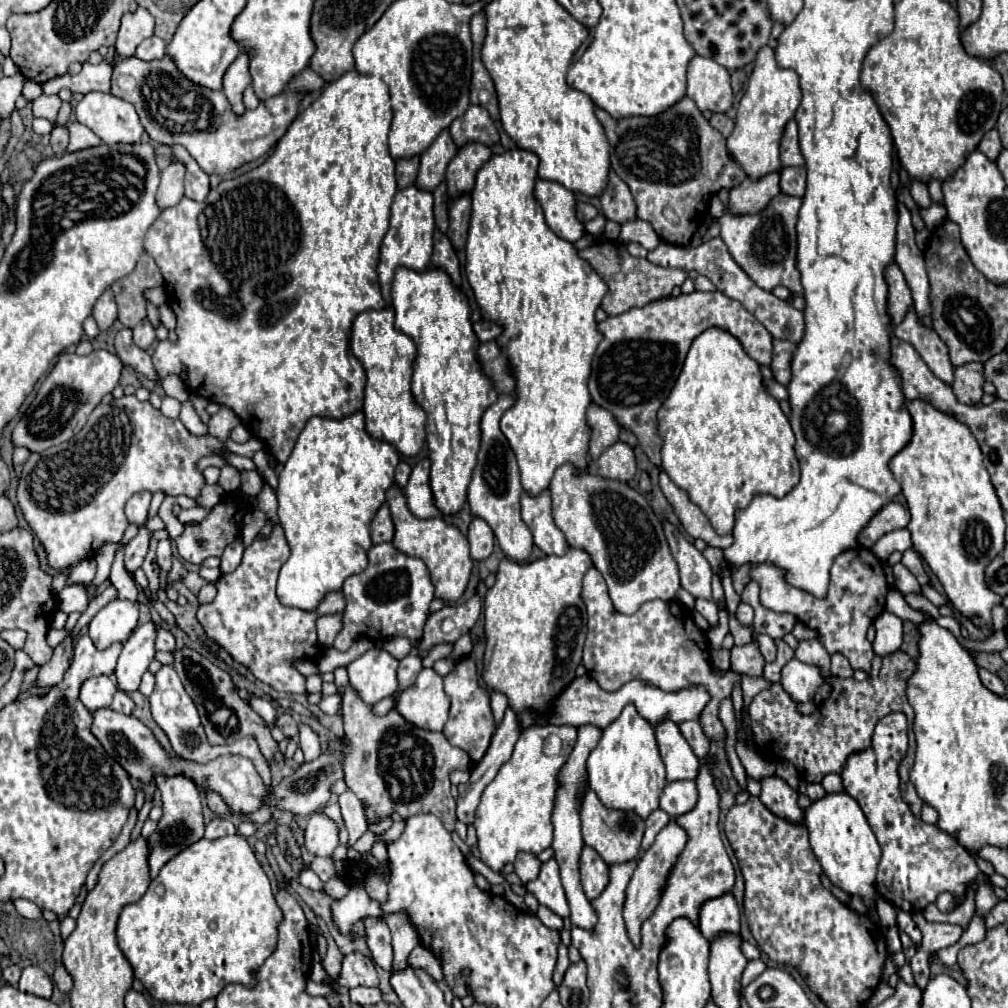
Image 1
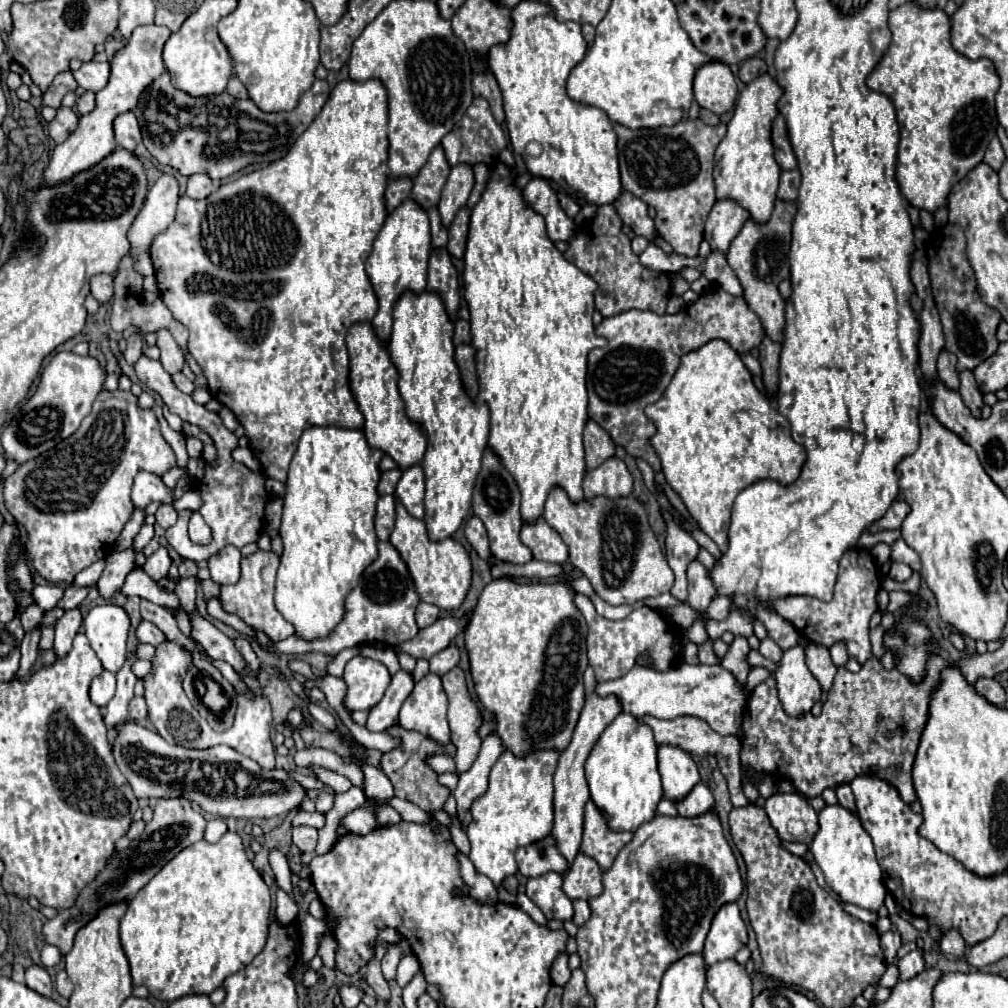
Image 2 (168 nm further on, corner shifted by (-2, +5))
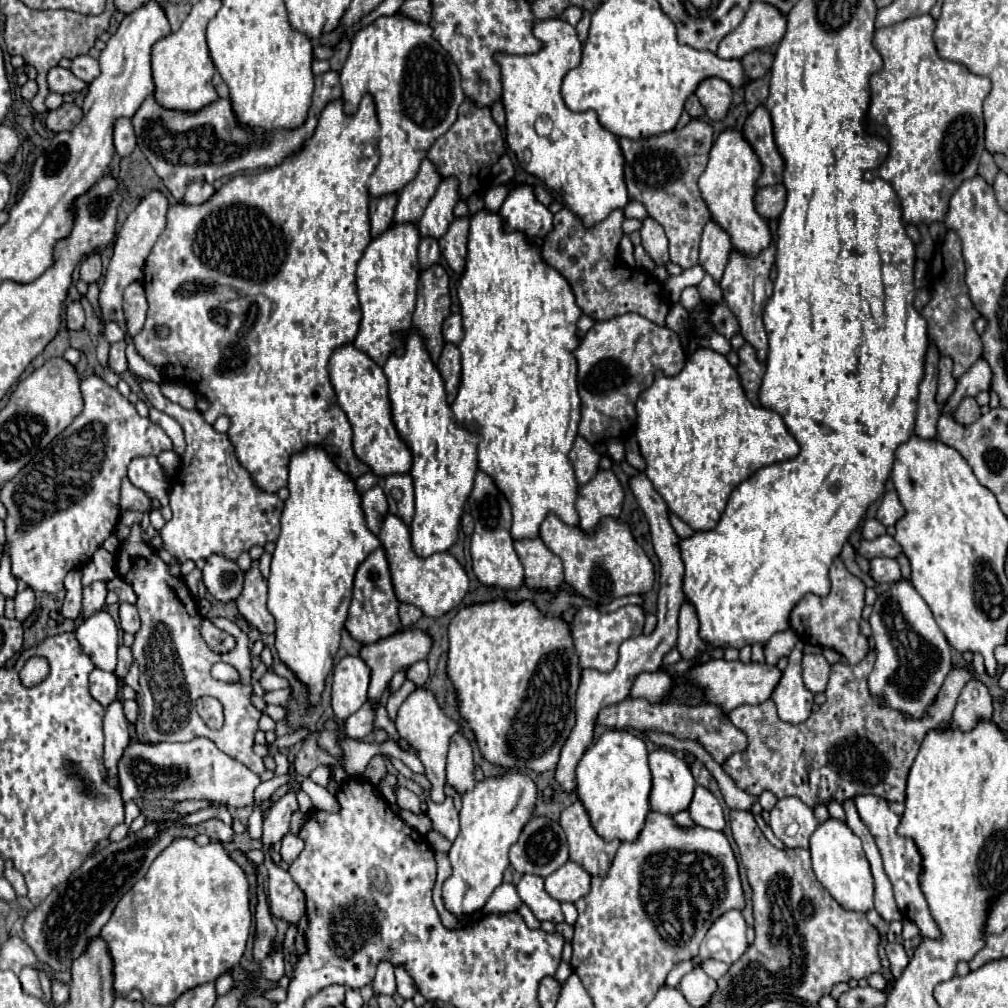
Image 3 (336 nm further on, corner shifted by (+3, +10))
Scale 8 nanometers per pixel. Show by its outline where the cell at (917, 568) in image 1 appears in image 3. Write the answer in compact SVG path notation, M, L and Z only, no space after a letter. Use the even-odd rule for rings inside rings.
M882 535L882 537L872 539L872 541L862 539L858 551L860 551L862 557L874 559L874 557L896 557L902 549L900 549L900 545L894 541L894 537Z

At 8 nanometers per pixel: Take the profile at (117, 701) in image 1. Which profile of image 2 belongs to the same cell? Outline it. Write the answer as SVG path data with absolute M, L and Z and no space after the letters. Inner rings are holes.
M135 696L129 702L129 716L131 716L131 720L141 720L147 716L147 704L145 704L143 696Z

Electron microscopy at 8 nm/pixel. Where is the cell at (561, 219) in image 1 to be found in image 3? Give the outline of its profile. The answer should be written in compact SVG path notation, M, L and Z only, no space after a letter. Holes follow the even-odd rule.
M530 185L514 187L502 203L498 215L502 217L506 233L520 231L526 237L542 239L548 231L552 231L552 213L536 201Z

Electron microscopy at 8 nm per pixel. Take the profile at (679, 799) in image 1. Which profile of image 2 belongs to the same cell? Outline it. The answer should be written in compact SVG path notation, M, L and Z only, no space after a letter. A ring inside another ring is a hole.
M697 784L681 802L675 802L679 816L699 816L713 808L713 796L705 784Z

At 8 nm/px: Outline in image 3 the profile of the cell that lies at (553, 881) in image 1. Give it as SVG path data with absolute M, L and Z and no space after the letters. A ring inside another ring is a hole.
M524 875L520 883L516 885L518 895L524 905L530 907L534 917L538 921L552 921L552 923L562 923L564 915L560 909L560 903L552 899L546 889L544 889L544 879L538 875Z

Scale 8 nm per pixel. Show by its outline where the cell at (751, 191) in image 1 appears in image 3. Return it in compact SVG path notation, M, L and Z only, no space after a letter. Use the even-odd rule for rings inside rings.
M708 221L702 233L702 241L700 241L700 257L698 257L698 265L712 275L712 279L716 283L720 283L724 267L728 263L732 251L732 243L730 243L730 235L720 229L716 223Z

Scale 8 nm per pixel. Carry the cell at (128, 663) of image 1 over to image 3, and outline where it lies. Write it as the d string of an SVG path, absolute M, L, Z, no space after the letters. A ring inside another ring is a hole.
M114 701L106 707L106 717L104 717L104 767L106 767L106 781L114 789L120 789L120 779L118 779L118 761L128 747L130 741L130 731L128 731L128 721L122 711L122 701Z

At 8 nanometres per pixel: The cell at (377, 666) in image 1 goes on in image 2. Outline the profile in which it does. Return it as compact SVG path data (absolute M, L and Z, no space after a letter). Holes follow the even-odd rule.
M355 656L347 662L343 680L347 684L345 706L347 710L355 712L373 708L383 698L391 682L391 674L379 660Z

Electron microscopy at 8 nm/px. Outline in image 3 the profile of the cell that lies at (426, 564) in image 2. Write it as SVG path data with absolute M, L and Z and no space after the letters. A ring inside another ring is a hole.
M388 515L384 519L378 537L388 557L394 593L400 603L416 605L426 617L442 617L452 607L460 605L468 592L468 575L450 553L436 553L428 559L418 557L410 545L410 529L396 515Z

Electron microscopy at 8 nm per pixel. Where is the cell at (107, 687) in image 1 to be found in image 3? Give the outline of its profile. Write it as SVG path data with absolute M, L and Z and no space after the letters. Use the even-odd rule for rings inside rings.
M94 669L90 673L90 693L100 705L110 705L118 697L118 677L114 673Z

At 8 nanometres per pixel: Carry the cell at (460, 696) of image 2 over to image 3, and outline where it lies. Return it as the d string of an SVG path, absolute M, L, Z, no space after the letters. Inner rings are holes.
M460 733L452 735L450 751L448 751L448 785L456 789L456 793L472 791L474 781L474 759L472 759L472 747L468 739L464 739Z

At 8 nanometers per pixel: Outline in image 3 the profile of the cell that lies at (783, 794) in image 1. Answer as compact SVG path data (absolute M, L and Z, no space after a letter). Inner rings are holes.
M784 797L778 799L776 807L770 811L770 827L786 847L806 849L810 835L818 827L818 819L814 817L814 811L808 805L804 805L798 797ZM792 821L796 821L800 829L796 835L786 835L786 827Z

